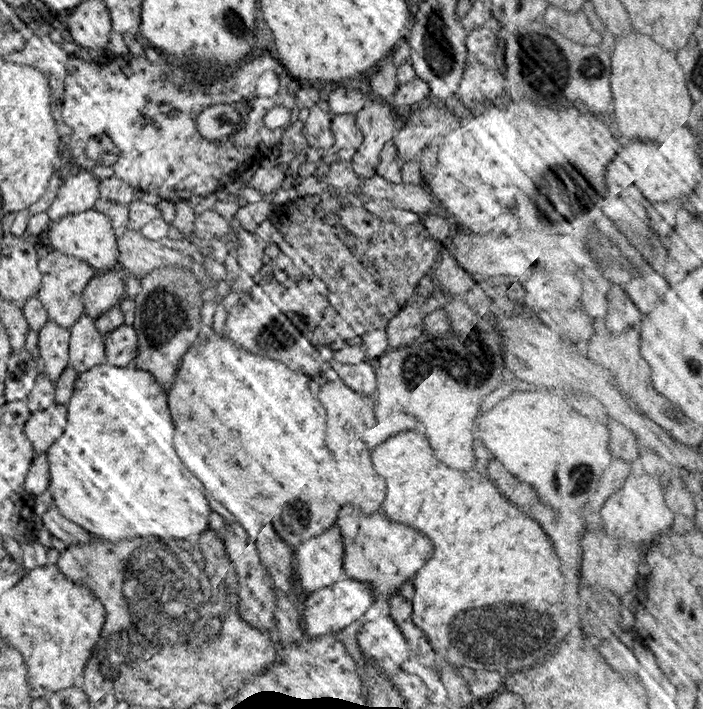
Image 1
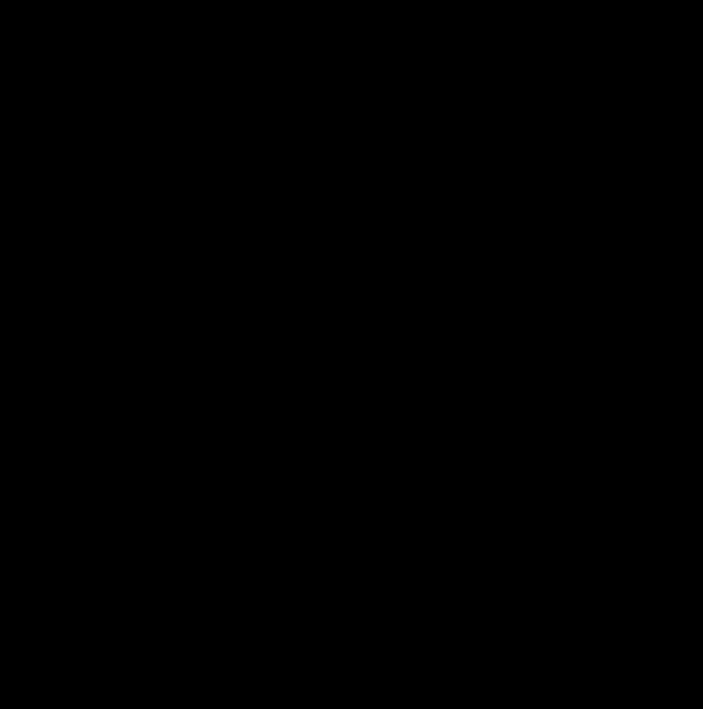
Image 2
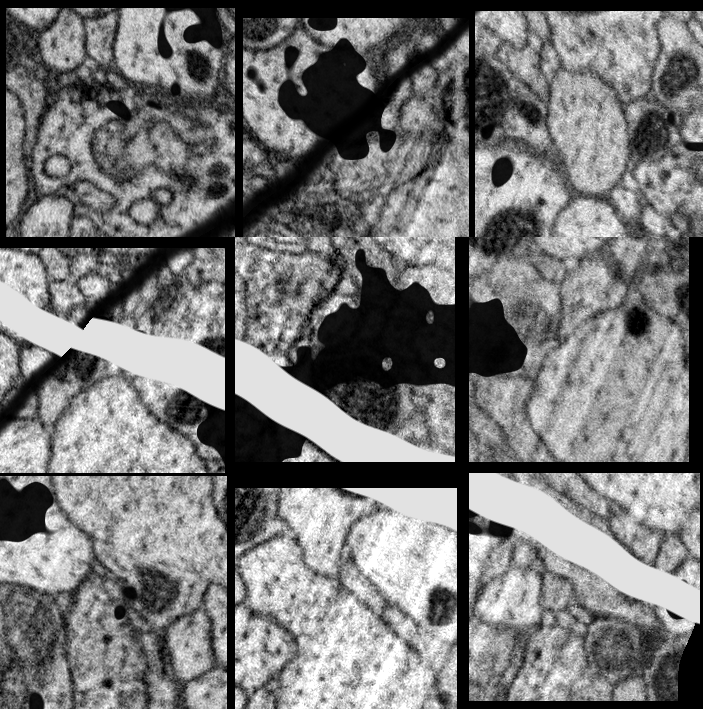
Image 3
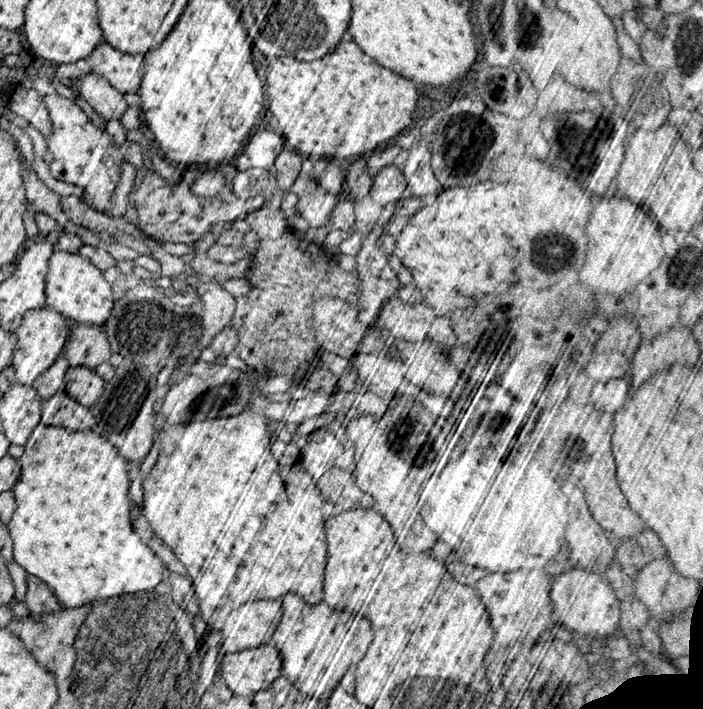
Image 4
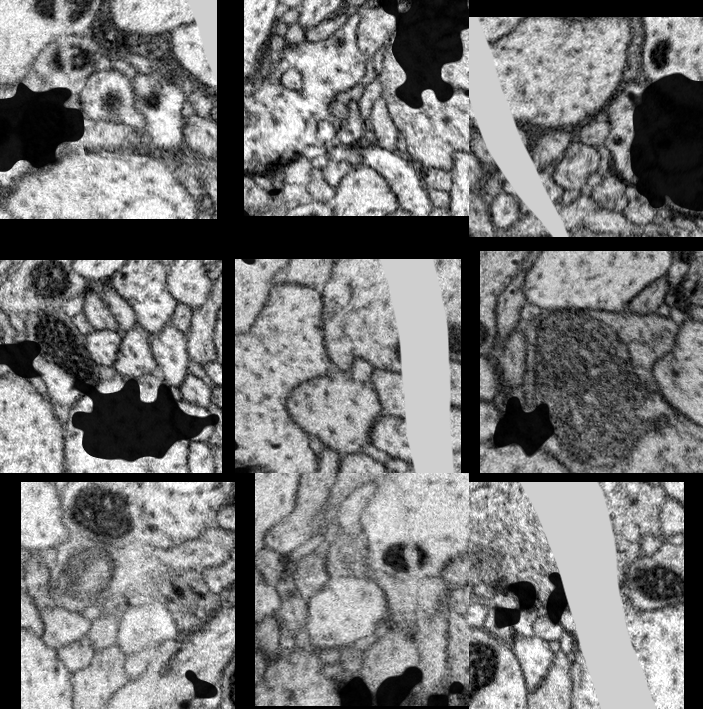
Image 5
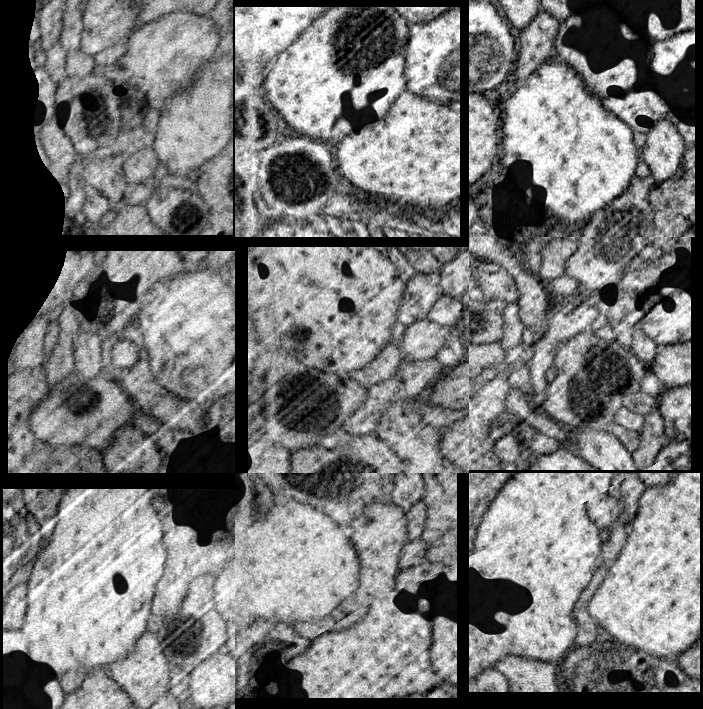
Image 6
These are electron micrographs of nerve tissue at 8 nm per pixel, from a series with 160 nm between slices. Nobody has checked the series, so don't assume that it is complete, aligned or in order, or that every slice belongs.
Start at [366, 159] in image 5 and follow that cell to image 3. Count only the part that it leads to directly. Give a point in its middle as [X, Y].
[46, 225]

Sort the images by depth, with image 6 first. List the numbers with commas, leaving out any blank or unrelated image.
6, 4, 5, 1, 3

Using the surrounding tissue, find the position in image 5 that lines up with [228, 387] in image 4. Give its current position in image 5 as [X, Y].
[674, 582]

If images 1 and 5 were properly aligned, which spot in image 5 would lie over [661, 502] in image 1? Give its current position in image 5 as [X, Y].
[309, 590]

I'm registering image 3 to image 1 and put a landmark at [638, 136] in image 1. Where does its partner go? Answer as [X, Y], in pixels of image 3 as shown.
[576, 200]

